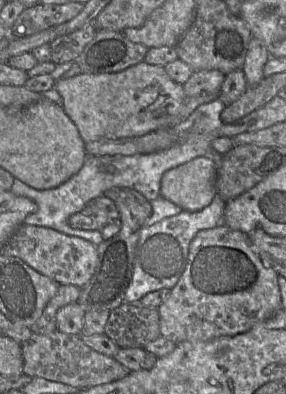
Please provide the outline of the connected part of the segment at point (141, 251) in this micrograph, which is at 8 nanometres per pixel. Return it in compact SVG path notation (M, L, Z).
M216 193L212 202L202 210L182 210L151 226L141 227L134 255L132 278L124 296L125 303L139 303L144 295L161 288L171 290L185 270L192 239L201 230L223 225L224 209L225 201Z

